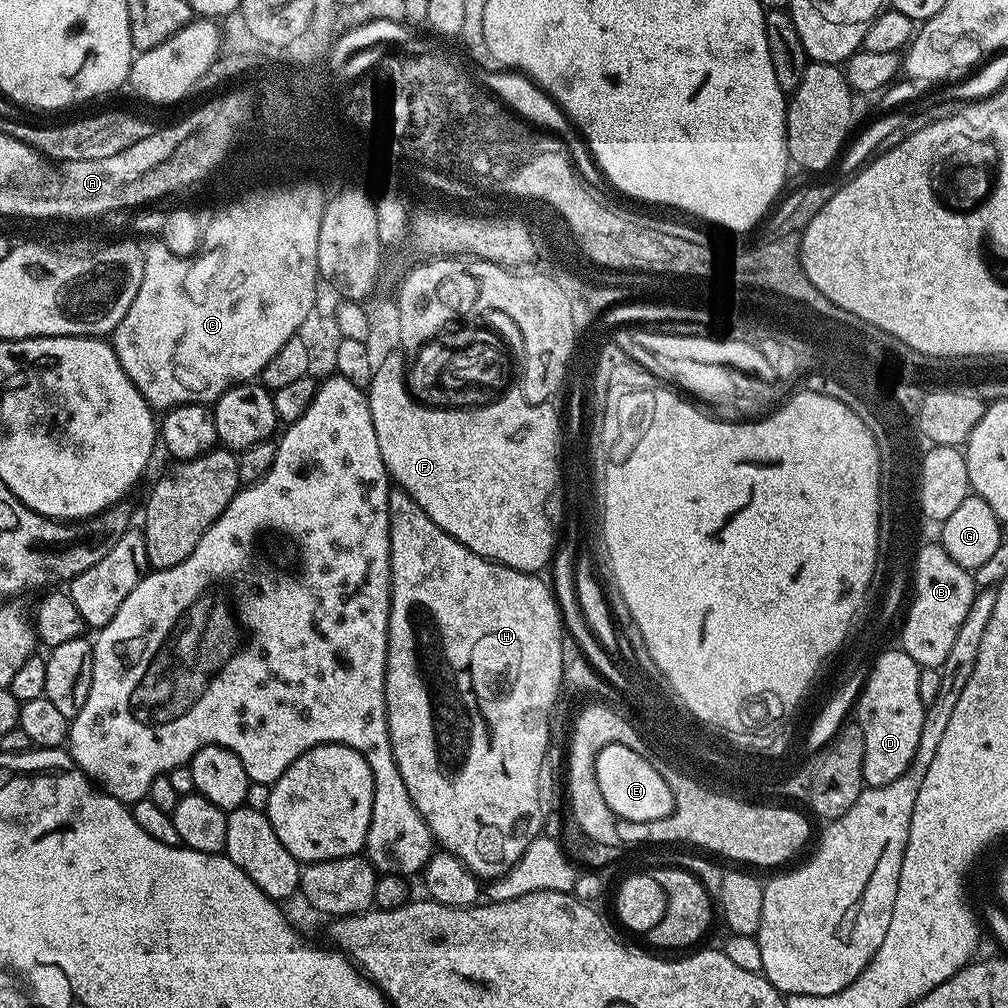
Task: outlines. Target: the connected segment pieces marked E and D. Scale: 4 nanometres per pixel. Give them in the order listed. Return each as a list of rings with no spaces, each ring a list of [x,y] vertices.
[[[615,742],[609,744],[609,748],[604,748],[597,754],[595,761],[598,763],[601,792],[607,797],[610,810],[621,820],[633,821],[662,819],[672,812],[673,796],[670,786],[654,766],[632,749]]]
[[[900,651],[900,692],[890,692],[890,710],[874,710],[870,726],[870,750],[866,750],[862,772],[867,787],[877,788],[894,782],[902,773],[912,767],[912,762],[920,751],[922,726],[926,706],[922,694],[918,692],[921,667],[916,660]]]

